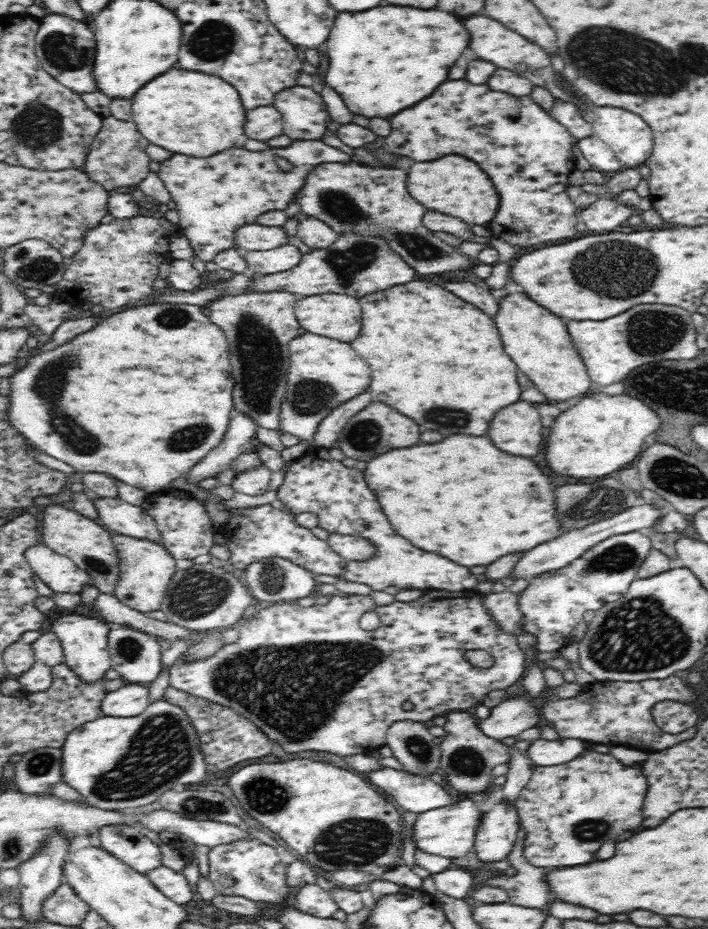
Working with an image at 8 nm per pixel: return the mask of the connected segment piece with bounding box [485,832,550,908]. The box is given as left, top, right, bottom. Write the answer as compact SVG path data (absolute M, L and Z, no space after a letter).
M520 832L514 848L505 858L516 869L515 876L488 876L485 878L487 878L488 885L504 888L508 892L510 904L518 904L524 908L544 908L550 898L550 890L544 880L546 870L536 868L526 860L523 853L524 844L524 834Z

